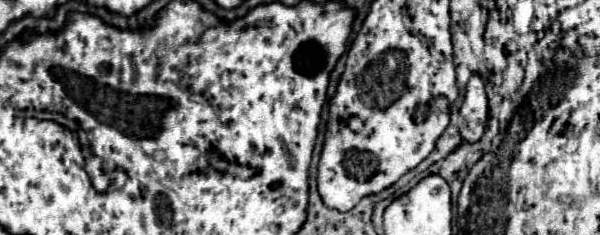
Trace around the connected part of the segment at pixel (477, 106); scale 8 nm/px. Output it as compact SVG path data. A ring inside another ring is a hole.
M472 74L466 86L466 96L460 108L460 134L466 142L478 142L488 120L488 98L484 92L484 82L478 74Z

